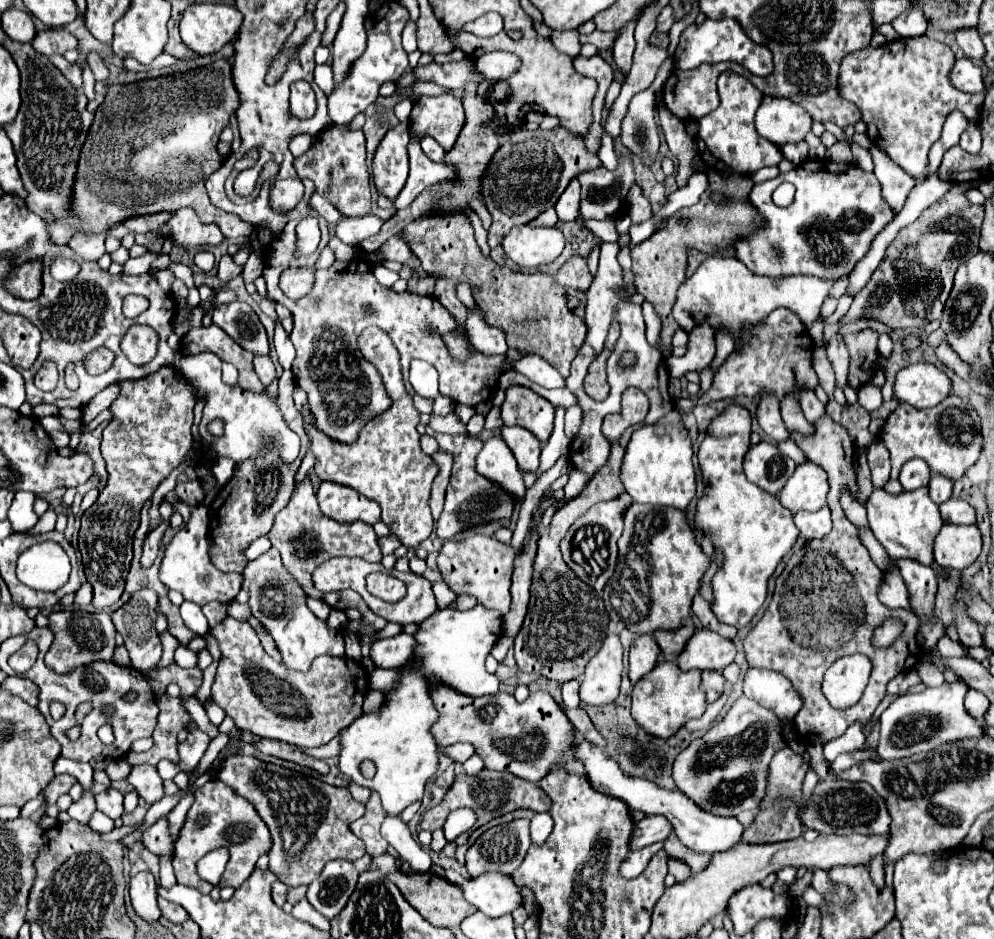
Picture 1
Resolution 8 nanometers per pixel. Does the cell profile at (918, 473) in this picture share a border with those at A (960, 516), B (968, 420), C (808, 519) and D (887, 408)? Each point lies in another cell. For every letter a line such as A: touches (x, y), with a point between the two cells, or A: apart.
A: apart
B: touches (912, 459)
C: apart
D: apart

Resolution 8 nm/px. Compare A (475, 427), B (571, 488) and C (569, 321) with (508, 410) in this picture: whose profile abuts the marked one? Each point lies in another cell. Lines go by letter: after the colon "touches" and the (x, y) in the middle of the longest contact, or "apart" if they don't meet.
A: apart
B: apart
C: apart

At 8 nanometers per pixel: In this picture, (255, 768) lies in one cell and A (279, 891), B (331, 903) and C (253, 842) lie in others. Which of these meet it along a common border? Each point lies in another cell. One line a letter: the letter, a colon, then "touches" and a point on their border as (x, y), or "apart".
A: touches (282, 882)
B: touches (326, 863)
C: touches (251, 805)

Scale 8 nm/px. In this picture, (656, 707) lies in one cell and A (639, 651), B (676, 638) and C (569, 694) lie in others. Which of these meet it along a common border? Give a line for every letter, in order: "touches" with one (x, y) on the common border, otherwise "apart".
A: touches (647, 673)
B: touches (669, 660)
C: apart

